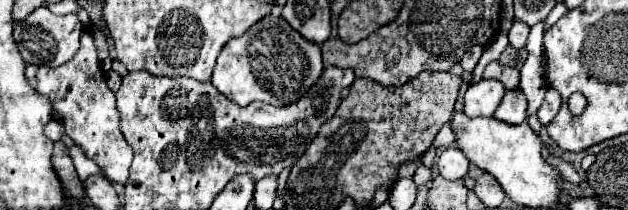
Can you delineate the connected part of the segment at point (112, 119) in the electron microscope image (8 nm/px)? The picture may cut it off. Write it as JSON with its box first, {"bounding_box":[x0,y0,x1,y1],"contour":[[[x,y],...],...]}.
{"bounding_box":[35,30,133,186],"contour":[[[85,30],[81,34],[81,48],[63,66],[49,68],[41,66],[37,72],[37,86],[35,90],[49,98],[51,106],[59,112],[67,136],[79,146],[89,160],[93,160],[101,172],[119,186],[127,184],[129,166],[133,160],[133,150],[125,142],[123,134],[119,134],[119,110],[115,106],[115,94],[109,90],[103,70],[97,60],[93,34]]]}

